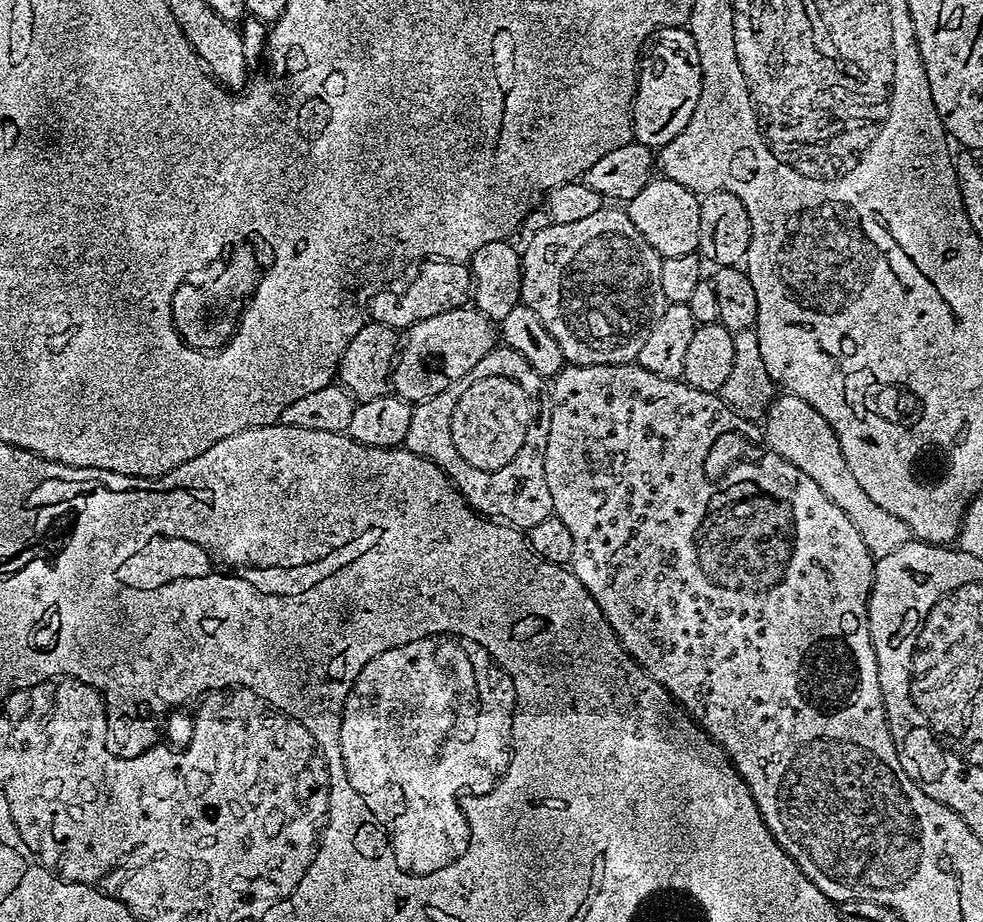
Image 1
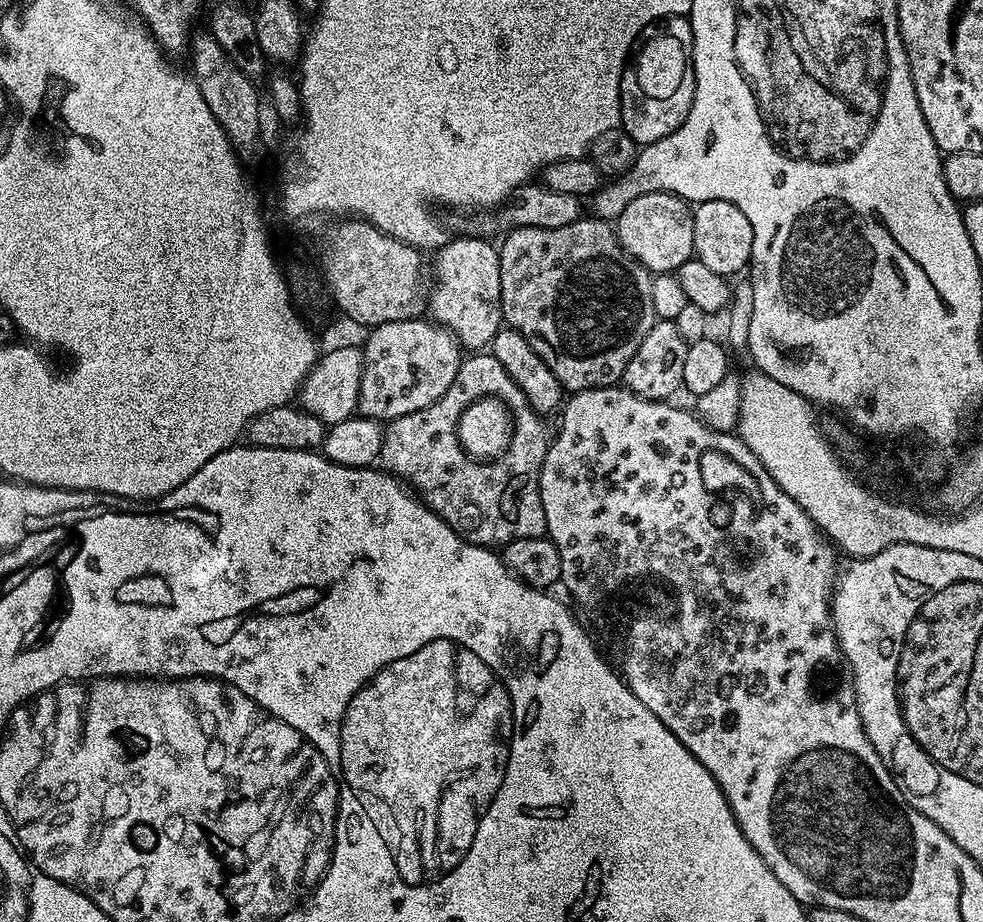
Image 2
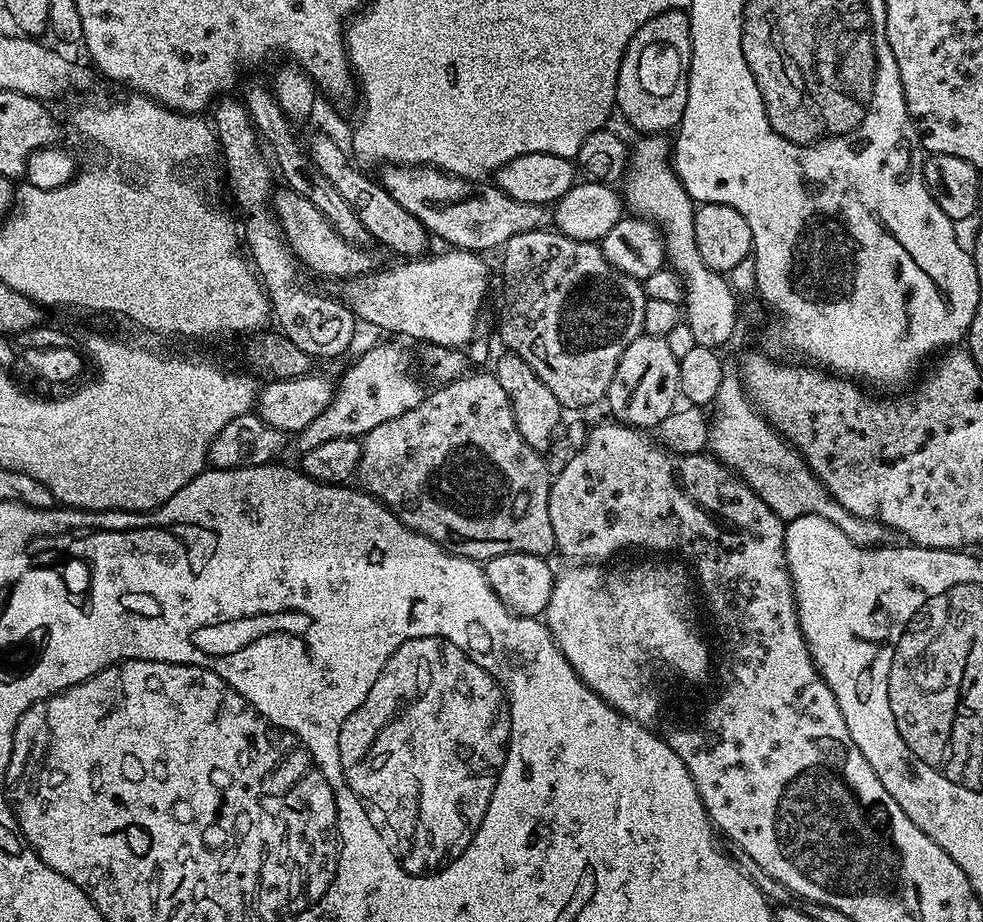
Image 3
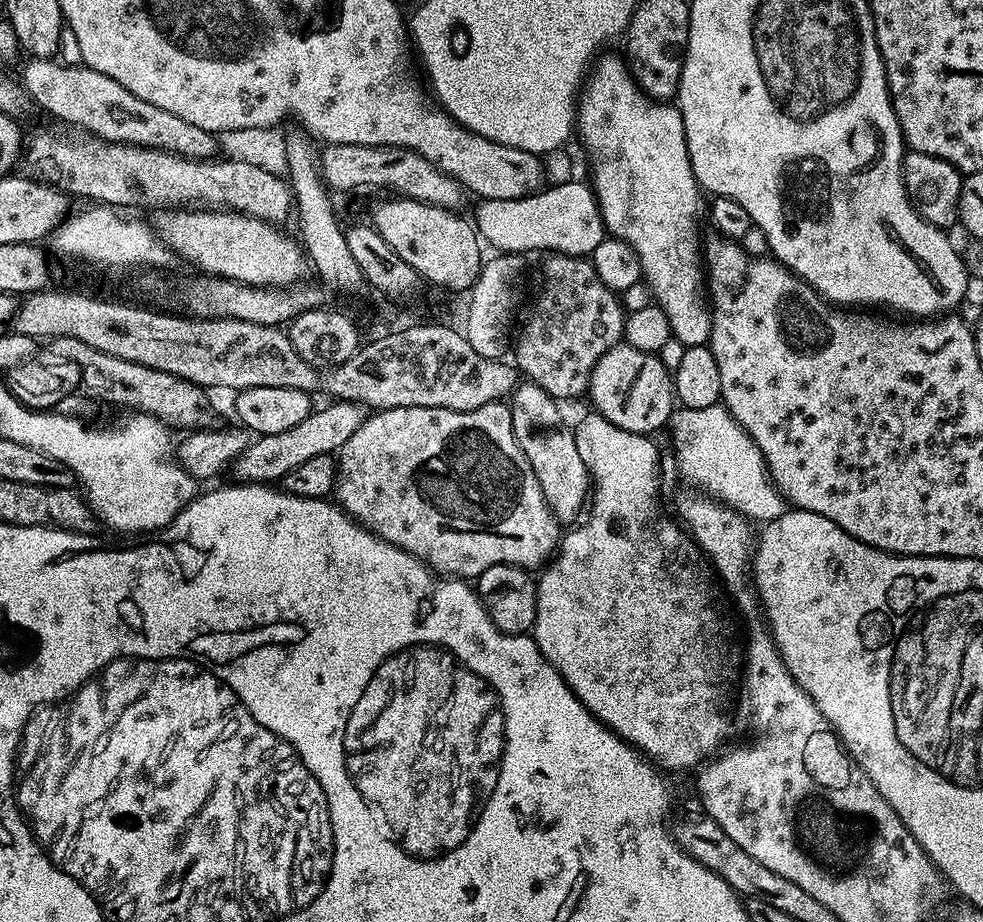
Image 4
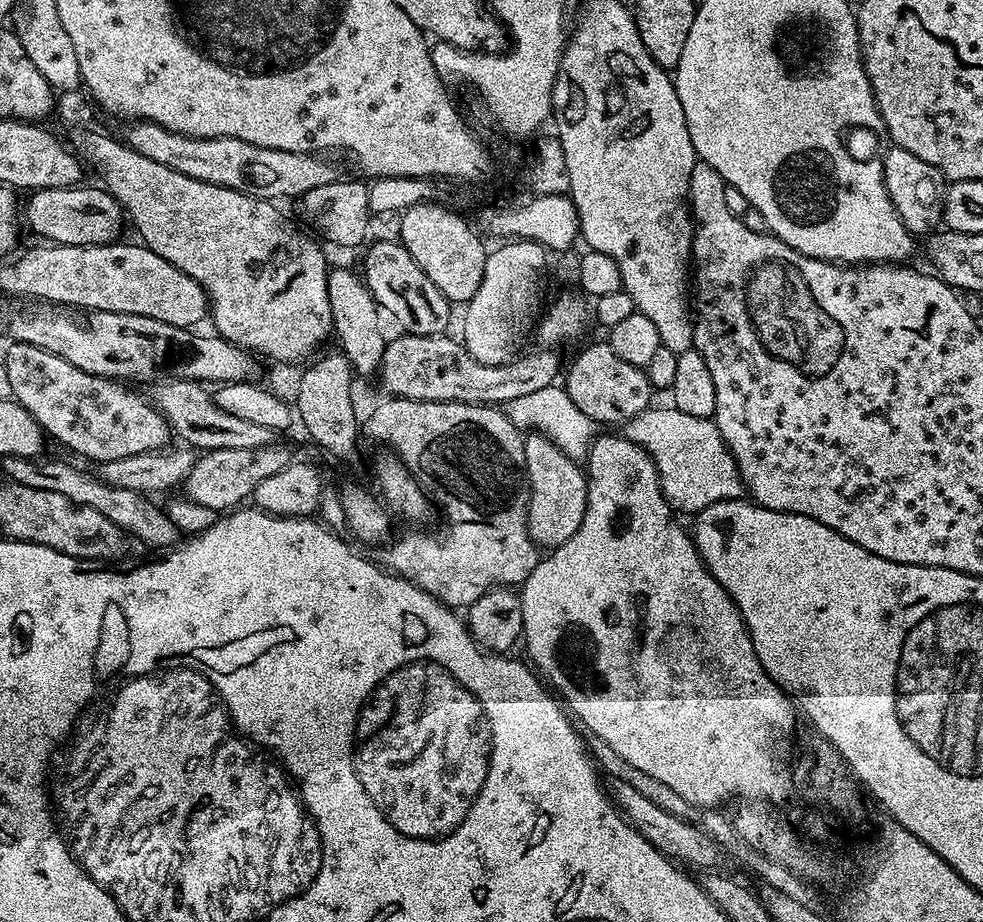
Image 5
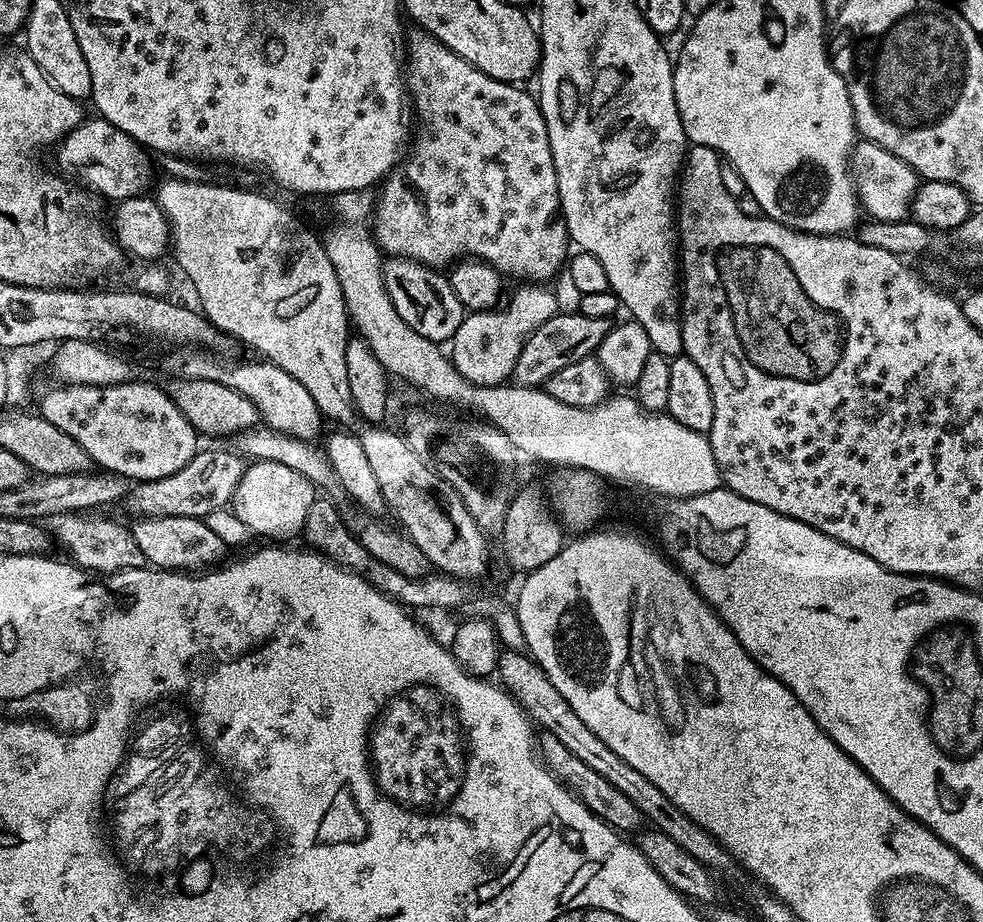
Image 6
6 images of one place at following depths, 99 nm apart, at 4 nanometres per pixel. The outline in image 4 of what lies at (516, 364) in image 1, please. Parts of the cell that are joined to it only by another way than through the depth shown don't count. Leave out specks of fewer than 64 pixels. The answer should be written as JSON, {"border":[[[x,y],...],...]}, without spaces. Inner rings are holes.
{"border":[[[504,402],[478,406],[476,410],[402,406],[401,408],[382,408],[365,415],[362,426],[358,426],[358,430],[354,430],[354,434],[350,434],[350,438],[346,438],[346,442],[340,447],[336,456],[334,500],[353,518],[372,516],[370,527],[376,535],[425,561],[433,572],[441,576],[475,578],[482,574],[482,570],[490,570],[490,566],[499,564],[513,564],[519,568],[536,570],[557,551],[562,539],[562,525],[550,510],[550,506],[542,494],[542,486],[538,482],[538,478],[534,478],[534,470],[530,466],[526,454],[522,454],[522,446],[518,446],[518,438],[514,438],[512,409]]]}

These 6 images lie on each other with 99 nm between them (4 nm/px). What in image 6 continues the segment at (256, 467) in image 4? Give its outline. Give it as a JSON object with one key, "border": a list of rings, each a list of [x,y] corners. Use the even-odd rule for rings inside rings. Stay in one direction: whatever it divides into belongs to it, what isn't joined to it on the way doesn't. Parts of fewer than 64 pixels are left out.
{"border":[[[200,450],[182,470],[175,471],[156,481],[135,483],[122,501],[122,508],[132,518],[198,518],[227,509],[232,503],[234,490],[238,490],[238,482],[242,482],[242,474],[246,469],[246,460],[239,452],[205,452]]]}

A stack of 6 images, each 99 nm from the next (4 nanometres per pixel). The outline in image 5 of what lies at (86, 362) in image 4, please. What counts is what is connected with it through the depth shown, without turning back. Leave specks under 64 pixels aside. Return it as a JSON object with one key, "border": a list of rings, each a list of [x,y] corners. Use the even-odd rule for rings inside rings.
{"border":[[[174,378],[153,388],[155,390],[152,400],[156,408],[170,423],[173,433],[177,437],[179,435],[183,439],[181,441],[193,449],[202,452],[210,449],[250,449],[275,441],[275,429],[227,414],[217,406],[213,395],[207,392],[207,387],[199,381]]]}

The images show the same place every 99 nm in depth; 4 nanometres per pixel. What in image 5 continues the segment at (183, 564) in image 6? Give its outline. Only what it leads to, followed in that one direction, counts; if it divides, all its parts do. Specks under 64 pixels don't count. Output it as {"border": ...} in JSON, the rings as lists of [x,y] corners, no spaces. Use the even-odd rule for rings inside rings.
{"border":[[[5,456],[4,472],[9,481],[22,486],[34,486],[42,490],[54,490],[62,494],[70,502],[75,504],[85,504],[110,518],[129,537],[137,536],[144,544],[149,544],[152,548],[164,548],[168,550],[177,543],[178,529],[176,523],[168,517],[167,511],[163,507],[155,508],[151,504],[149,497],[142,492],[134,490],[122,490],[118,486],[103,484],[95,475],[90,476],[80,468],[75,468],[72,464],[67,464],[64,460],[44,460],[45,458],[33,458],[27,460],[21,456]]]}

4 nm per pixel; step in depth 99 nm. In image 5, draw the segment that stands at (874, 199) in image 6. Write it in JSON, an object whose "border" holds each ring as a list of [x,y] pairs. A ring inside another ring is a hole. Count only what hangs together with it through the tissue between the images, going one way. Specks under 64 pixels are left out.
{"border":[[[892,146],[883,153],[884,185],[890,194],[890,202],[908,227],[913,237],[924,238],[941,227],[944,218],[944,194],[946,191],[946,177],[930,162],[922,162],[910,150]]]}

